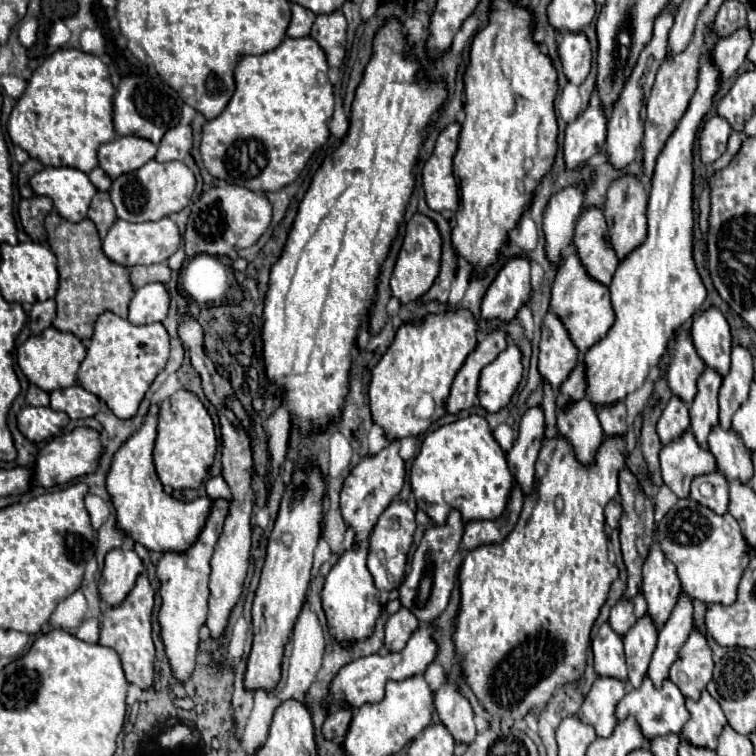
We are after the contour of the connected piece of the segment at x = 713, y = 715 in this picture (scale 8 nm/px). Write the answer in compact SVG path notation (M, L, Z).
M704 690L700 700L686 700L686 708L690 712L690 720L682 728L682 736L696 748L716 750L718 736L722 728L728 724L720 704Z

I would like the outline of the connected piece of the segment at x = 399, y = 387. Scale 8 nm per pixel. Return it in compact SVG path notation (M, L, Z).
M448 310L448 312L440 312L440 314L426 314L418 324L406 322L398 328L396 338L392 342L392 346L388 348L388 352L380 358L380 362L374 366L372 370L372 380L370 380L370 410L372 410L372 418L376 424L380 424L386 432L386 436L390 440L394 438L404 438L404 436L416 436L416 434L424 434L430 426L432 420L420 420L414 414L414 406L418 402L418 398L422 394L432 394L432 398L436 400L436 418L440 418L446 412L446 398L450 394L450 386L454 382L454 376L458 374L458 370L462 368L462 364L466 362L468 354L476 350L478 346L478 322L474 320L470 310Z

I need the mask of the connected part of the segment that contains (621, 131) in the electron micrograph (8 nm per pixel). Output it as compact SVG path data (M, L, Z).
M664 8L656 20L654 20L654 34L650 38L650 42L644 46L644 50L640 52L640 58L632 70L632 74L628 76L624 90L620 94L620 98L614 102L614 110L612 116L608 120L608 138L606 138L606 154L608 154L608 162L614 164L616 168L624 168L630 162L634 162L636 158L636 146L640 144L642 136L644 136L644 118L646 118L646 100L650 96L650 88L654 84L654 76L658 66L666 60L666 52L668 52L668 34L670 28L674 24L674 10Z

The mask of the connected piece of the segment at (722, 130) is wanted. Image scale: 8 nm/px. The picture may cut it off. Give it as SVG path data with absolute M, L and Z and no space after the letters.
M712 116L710 120L706 120L700 132L700 160L704 164L716 162L726 150L728 136L730 136L730 124L724 118Z

